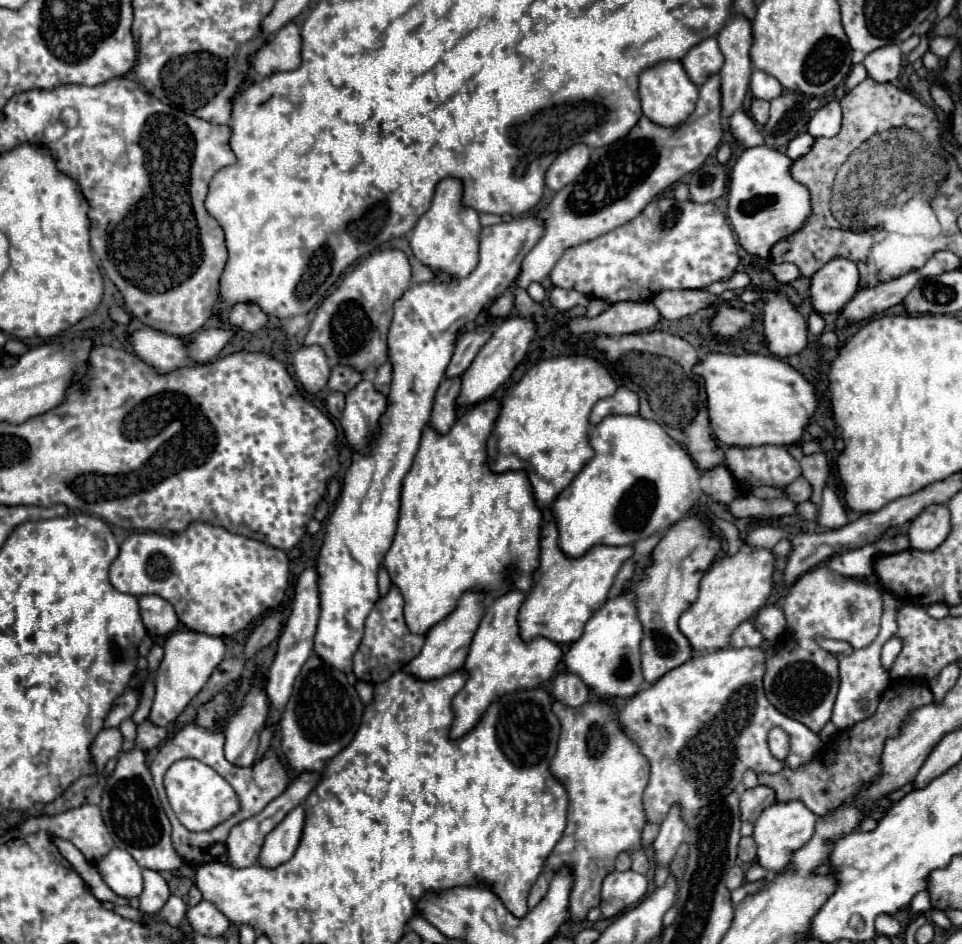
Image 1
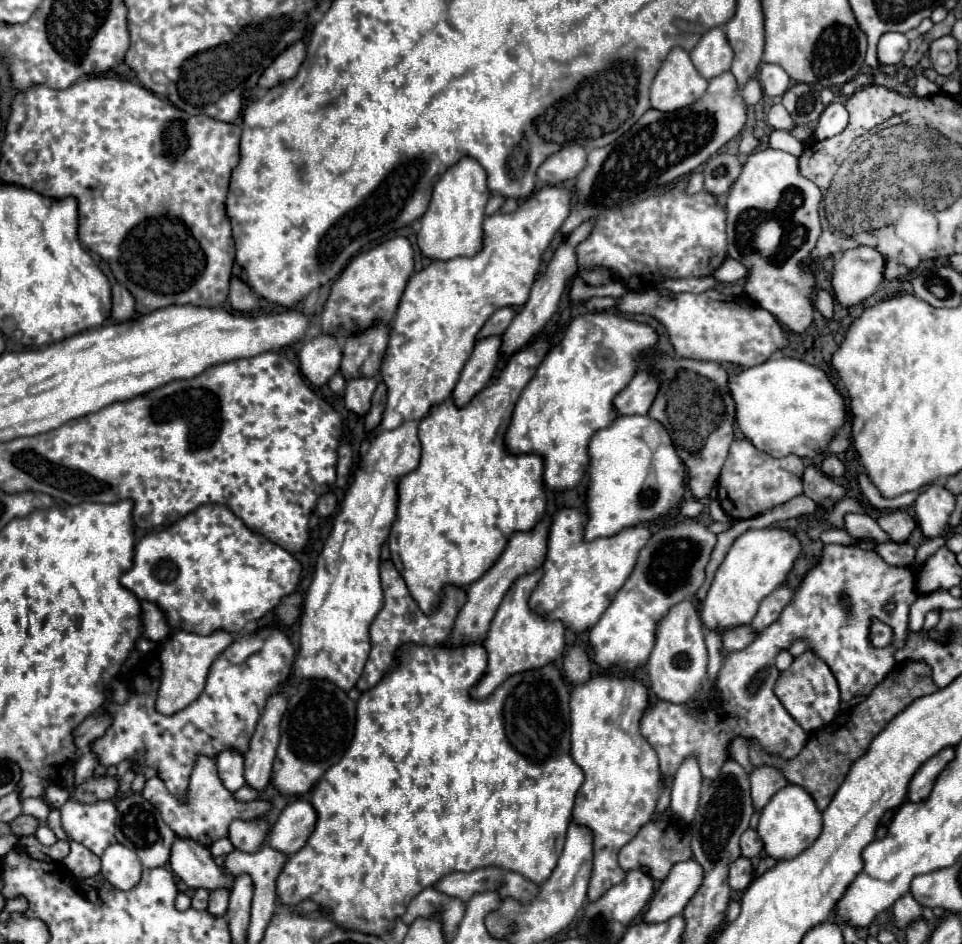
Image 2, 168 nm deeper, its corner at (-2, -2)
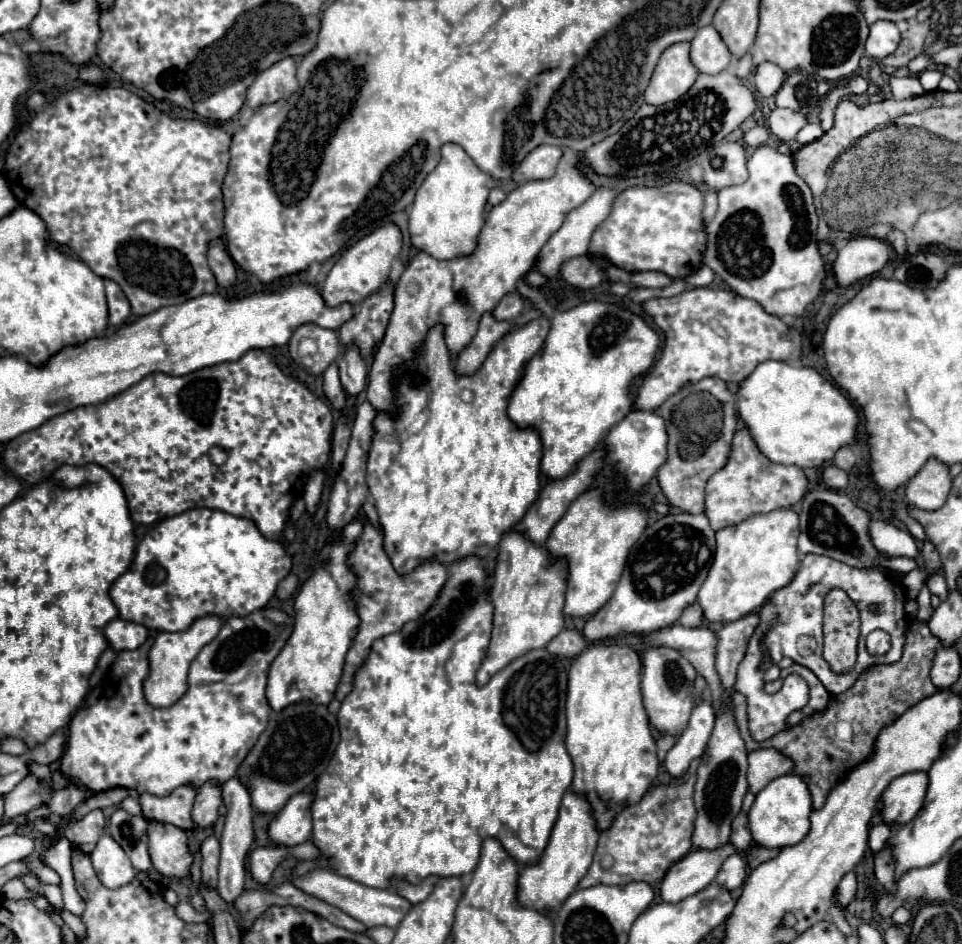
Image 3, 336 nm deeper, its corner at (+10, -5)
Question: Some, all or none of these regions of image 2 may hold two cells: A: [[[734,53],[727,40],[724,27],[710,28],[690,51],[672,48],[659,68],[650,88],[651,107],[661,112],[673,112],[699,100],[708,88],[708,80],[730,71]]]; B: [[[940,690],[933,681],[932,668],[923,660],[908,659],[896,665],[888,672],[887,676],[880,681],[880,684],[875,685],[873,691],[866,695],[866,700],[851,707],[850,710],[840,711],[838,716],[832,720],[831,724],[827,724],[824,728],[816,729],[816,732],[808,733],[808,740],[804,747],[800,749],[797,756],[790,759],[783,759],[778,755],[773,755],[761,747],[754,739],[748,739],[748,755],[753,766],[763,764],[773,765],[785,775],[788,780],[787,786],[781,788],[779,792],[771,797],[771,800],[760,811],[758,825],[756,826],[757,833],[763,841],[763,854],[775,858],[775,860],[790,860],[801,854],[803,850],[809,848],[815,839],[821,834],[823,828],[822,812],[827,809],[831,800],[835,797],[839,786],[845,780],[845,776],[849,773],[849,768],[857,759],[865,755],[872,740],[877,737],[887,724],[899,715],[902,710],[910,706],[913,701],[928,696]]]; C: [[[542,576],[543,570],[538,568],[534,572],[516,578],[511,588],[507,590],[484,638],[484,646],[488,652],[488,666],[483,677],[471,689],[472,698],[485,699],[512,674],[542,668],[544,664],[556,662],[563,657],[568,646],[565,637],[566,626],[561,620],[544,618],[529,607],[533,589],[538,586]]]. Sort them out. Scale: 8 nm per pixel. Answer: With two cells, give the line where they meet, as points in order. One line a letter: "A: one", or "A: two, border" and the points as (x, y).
A: two, border (690, 51), (689, 56), (694, 67), (707, 81)
B: two, border (788, 783), (802, 785), (812, 797), (816, 808), (821, 813)
C: one

